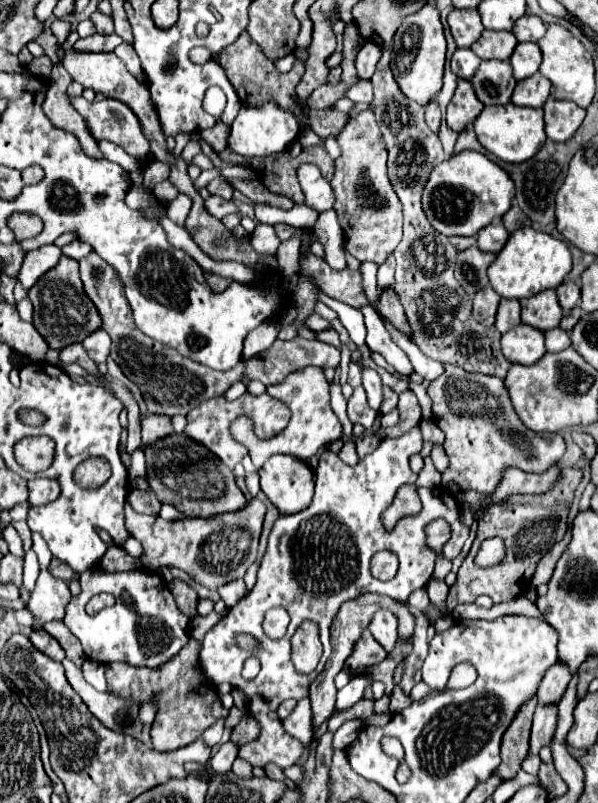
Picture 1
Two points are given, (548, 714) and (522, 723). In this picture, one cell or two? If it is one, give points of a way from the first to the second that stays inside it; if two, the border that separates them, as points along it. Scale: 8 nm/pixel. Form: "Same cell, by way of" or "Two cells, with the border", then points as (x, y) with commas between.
Two cells, with the border (529, 754), (529, 742), (533, 725), (533, 714), (535, 713), (536, 707), (539, 704)

